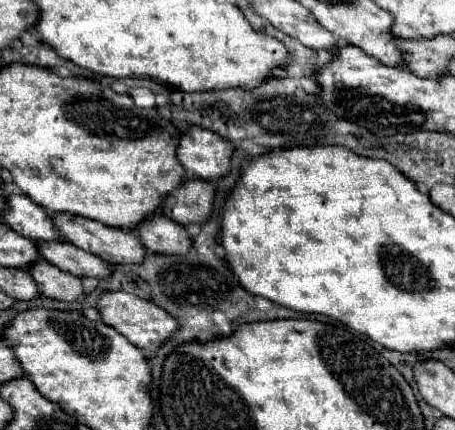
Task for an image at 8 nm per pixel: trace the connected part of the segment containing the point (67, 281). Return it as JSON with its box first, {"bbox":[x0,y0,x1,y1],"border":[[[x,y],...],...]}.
{"bbox":[29,260,85,302],"border":[[[45,260],[33,264],[29,268],[29,272],[31,272],[33,280],[37,282],[39,290],[43,292],[43,296],[55,298],[55,300],[65,300],[65,302],[83,302],[85,290],[83,290],[81,278],[67,274],[67,272],[51,266]]]}

